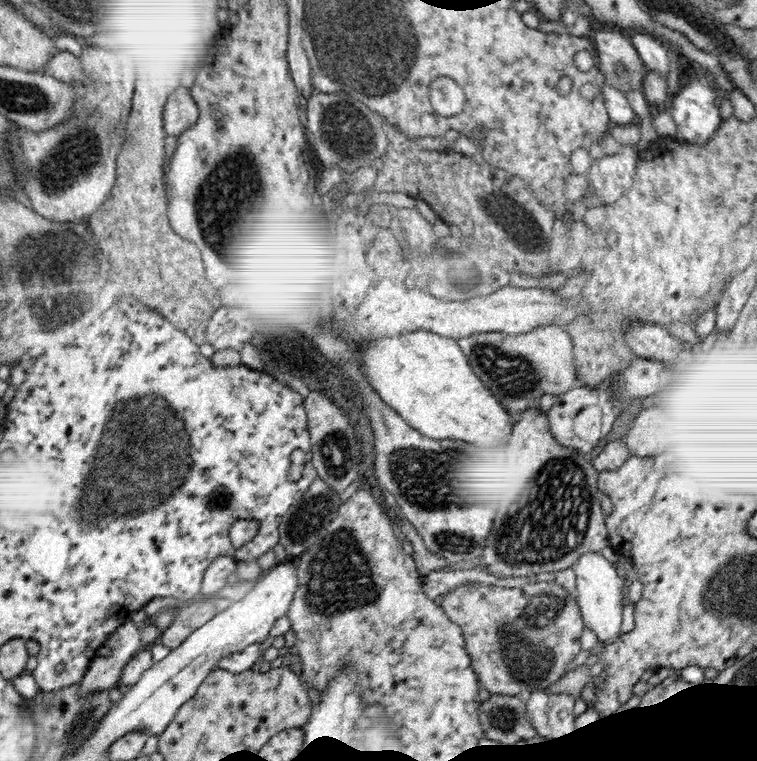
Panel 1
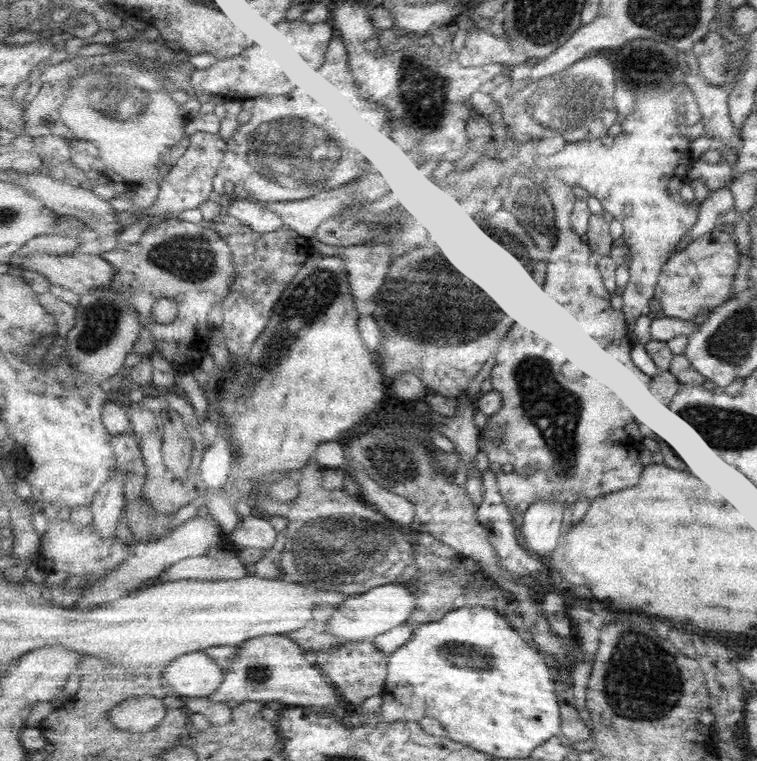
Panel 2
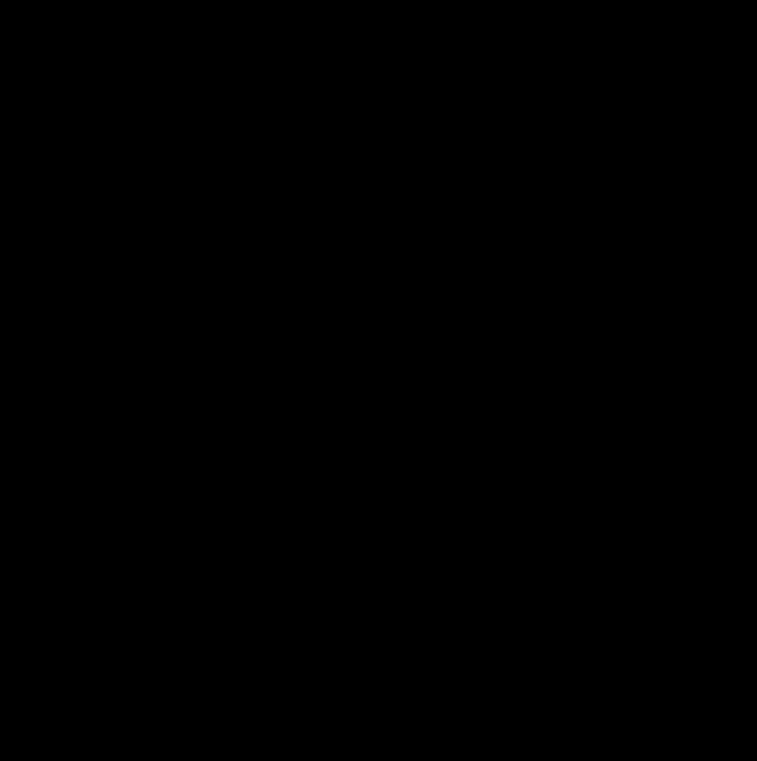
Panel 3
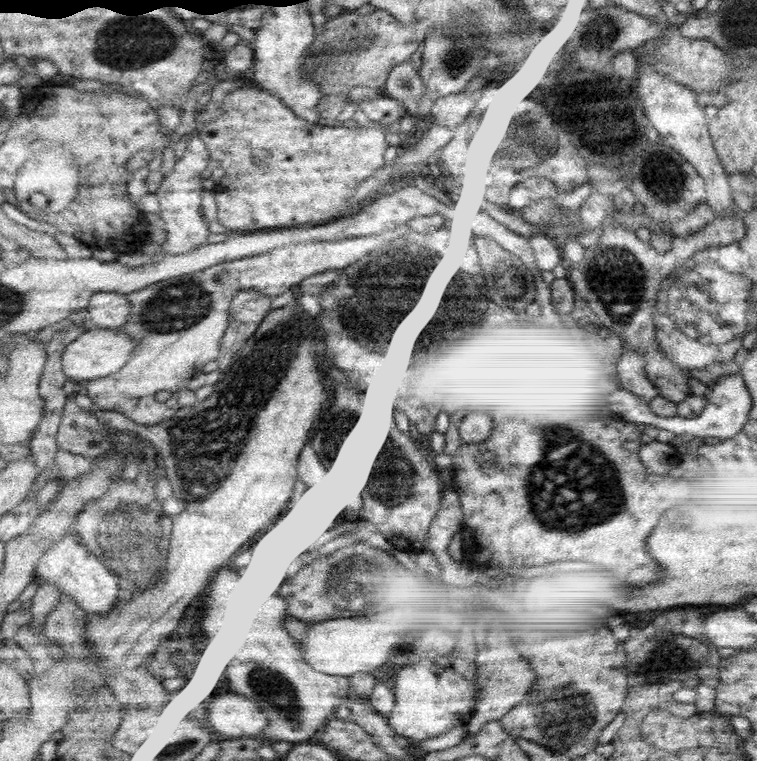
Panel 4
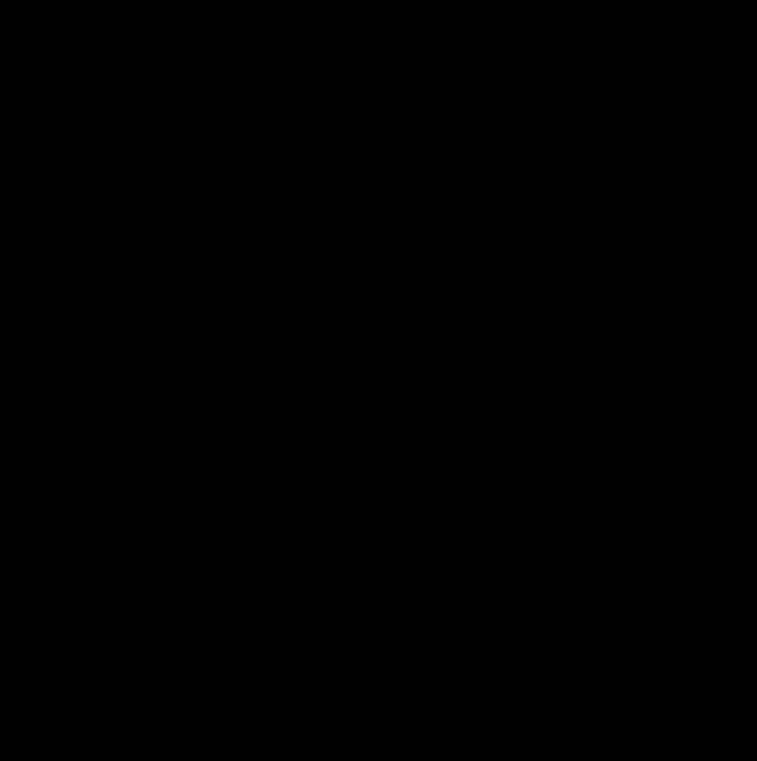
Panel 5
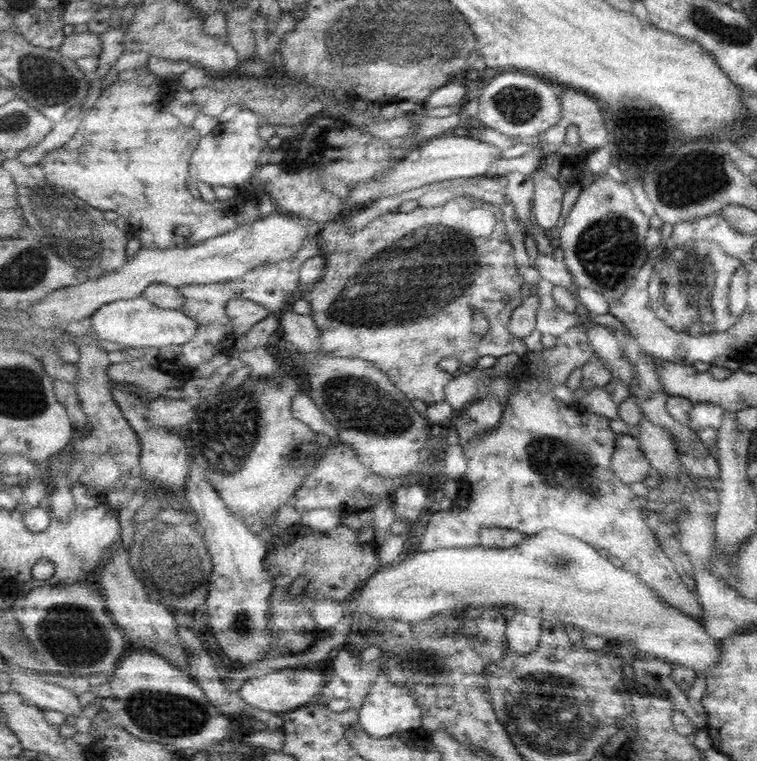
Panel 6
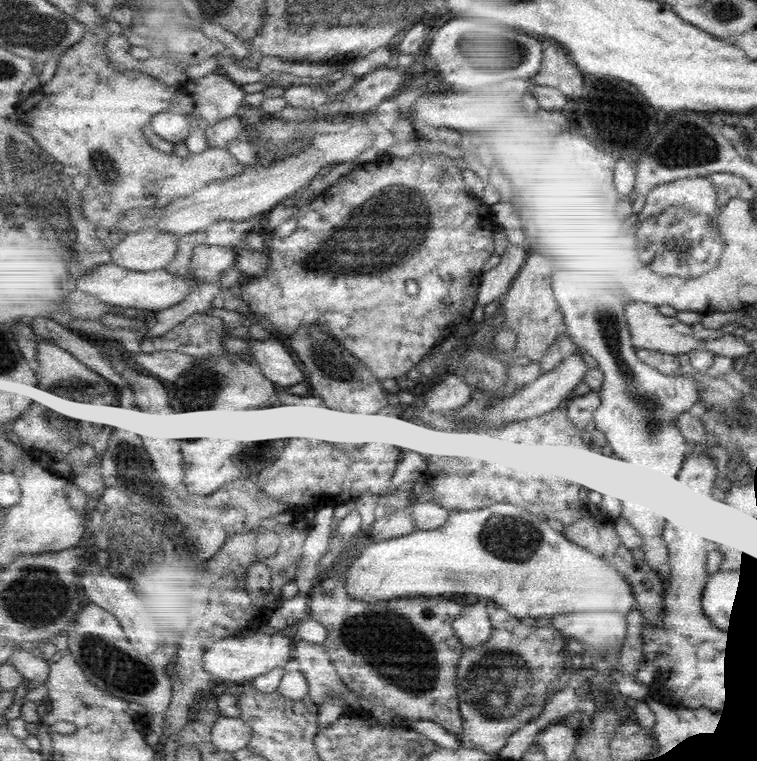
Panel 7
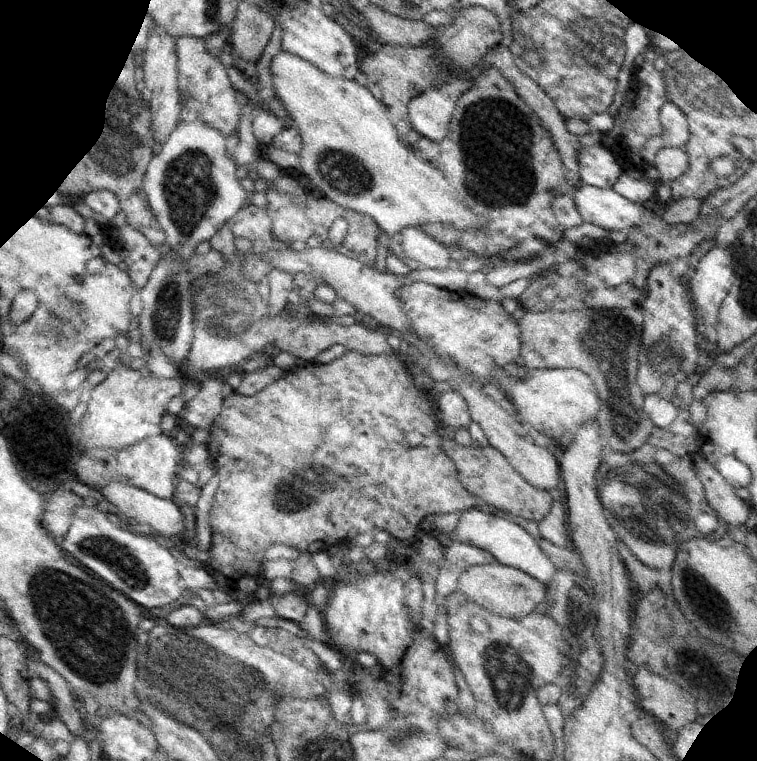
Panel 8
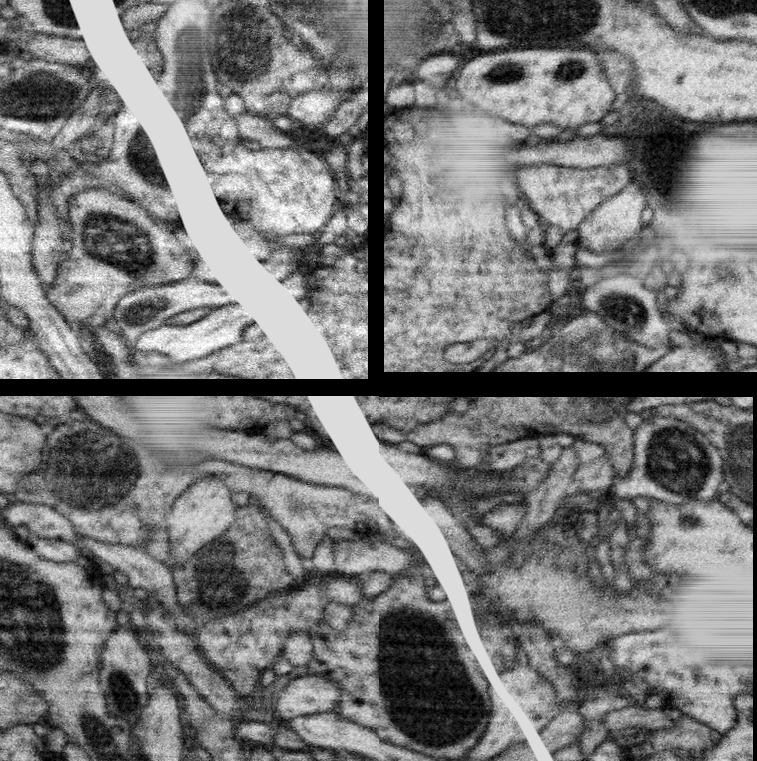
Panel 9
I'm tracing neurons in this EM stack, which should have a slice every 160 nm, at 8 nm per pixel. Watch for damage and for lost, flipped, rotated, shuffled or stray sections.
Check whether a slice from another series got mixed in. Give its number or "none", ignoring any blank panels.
1

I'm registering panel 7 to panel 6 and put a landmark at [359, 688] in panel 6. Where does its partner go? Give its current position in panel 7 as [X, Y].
[310, 666]

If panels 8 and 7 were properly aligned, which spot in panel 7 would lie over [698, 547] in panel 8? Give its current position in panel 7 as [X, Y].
[11, 402]

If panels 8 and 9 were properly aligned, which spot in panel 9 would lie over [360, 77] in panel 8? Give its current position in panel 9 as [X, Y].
[591, 658]

